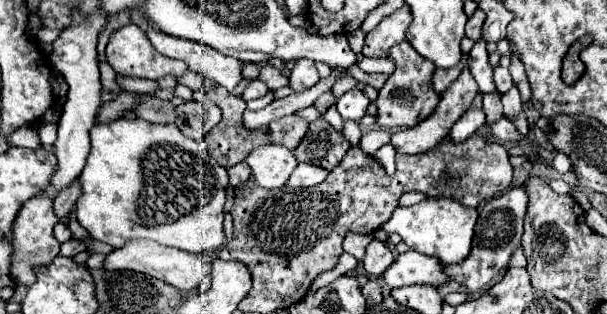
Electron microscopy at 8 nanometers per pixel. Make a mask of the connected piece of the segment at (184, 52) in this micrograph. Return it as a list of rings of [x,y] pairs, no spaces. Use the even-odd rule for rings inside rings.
[[[148,28],[146,34],[152,46],[160,54],[176,58],[176,60],[184,60],[194,72],[208,76],[210,80],[216,80],[220,86],[224,86],[230,92],[234,92],[236,86],[244,80],[242,76],[244,62],[238,58],[224,56],[206,44],[162,36],[162,32],[154,32],[154,28]]]

